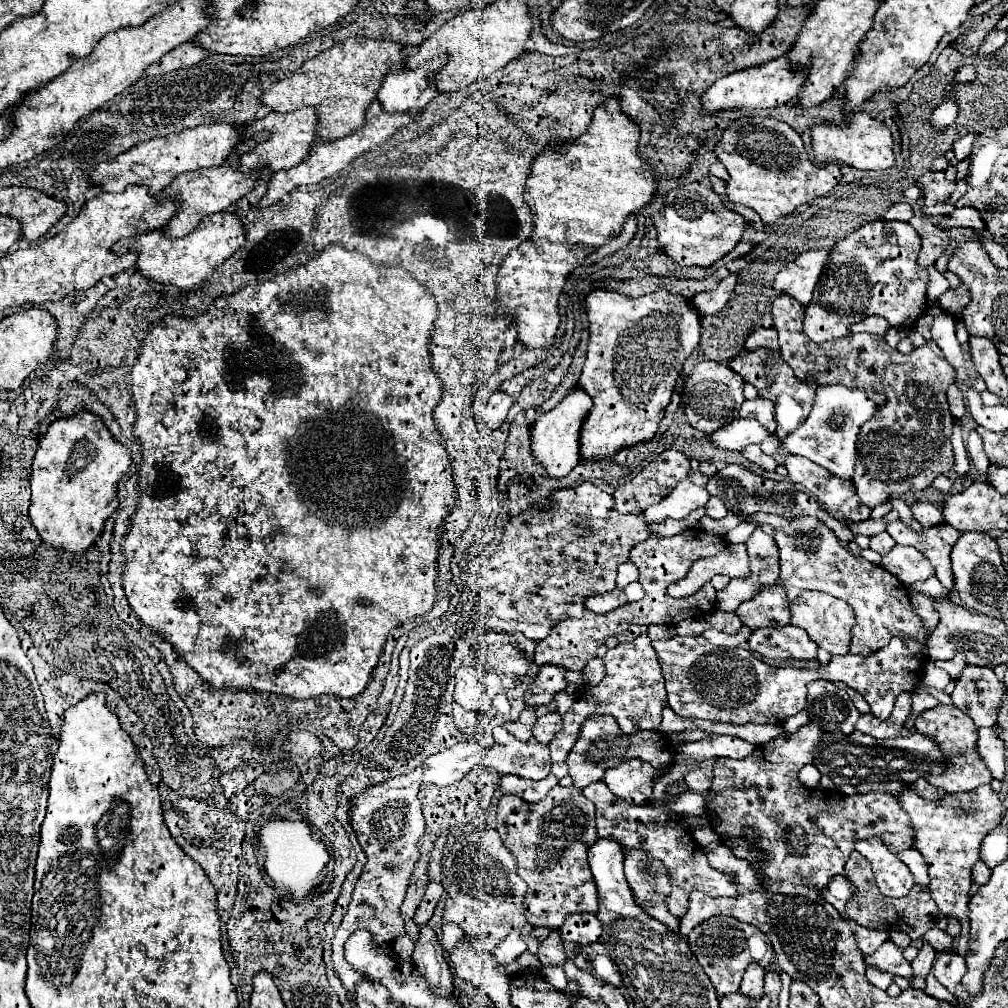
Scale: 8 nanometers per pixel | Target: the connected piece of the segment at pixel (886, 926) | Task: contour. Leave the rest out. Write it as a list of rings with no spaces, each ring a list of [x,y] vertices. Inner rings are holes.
[[[854,851],[850,855],[850,859],[846,861],[844,867],[844,875],[846,879],[850,879],[850,883],[854,885],[856,895],[852,895],[852,899],[846,903],[846,917],[862,927],[868,929],[878,929],[878,931],[904,931],[908,933],[910,939],[920,939],[928,929],[946,929],[948,919],[938,911],[936,903],[932,903],[932,897],[928,895],[928,887],[920,887],[914,885],[912,891],[908,893],[908,897],[902,899],[892,899],[892,897],[882,897],[876,883],[874,883],[874,875],[870,869],[870,863],[866,857],[862,857],[858,851]]]

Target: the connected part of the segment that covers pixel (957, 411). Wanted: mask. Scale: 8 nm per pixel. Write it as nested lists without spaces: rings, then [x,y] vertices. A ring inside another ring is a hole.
[[[951,384],[948,387],[946,393],[948,405],[950,405],[950,413],[952,413],[952,417],[954,419],[960,419],[960,417],[964,416],[964,399],[963,394],[956,384]]]

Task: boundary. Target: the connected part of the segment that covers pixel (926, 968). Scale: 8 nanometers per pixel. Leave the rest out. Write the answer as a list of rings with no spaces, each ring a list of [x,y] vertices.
[[[924,943],[918,951],[918,957],[910,963],[912,965],[912,983],[910,983],[912,989],[924,989],[926,975],[930,973],[934,959],[936,959],[936,951],[928,943]]]

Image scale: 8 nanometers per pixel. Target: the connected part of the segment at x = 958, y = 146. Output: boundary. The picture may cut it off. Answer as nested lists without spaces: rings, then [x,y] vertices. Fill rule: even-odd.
[[[968,133],[968,135],[964,135],[964,137],[960,137],[960,139],[954,141],[952,151],[954,151],[954,157],[958,161],[962,161],[962,159],[966,159],[970,155],[970,147],[972,147],[974,139],[976,139],[976,133]]]

